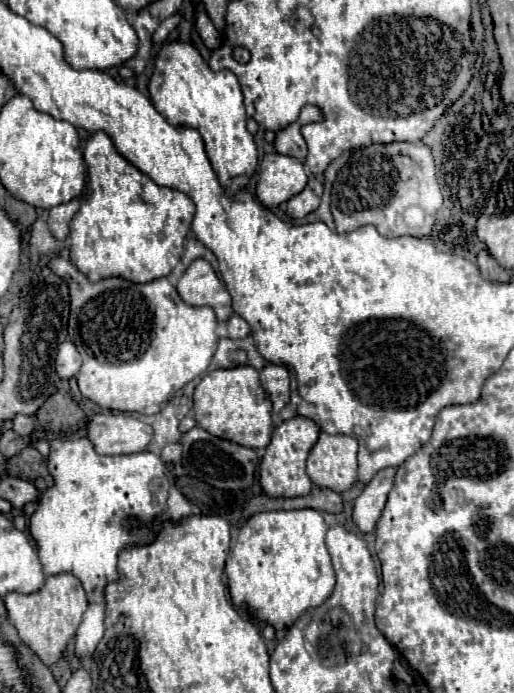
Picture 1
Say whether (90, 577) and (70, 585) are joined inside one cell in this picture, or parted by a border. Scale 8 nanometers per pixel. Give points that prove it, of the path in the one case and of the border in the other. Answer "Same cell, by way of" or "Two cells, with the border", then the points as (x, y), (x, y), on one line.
Two cells, with the border (47, 577), (57, 576), (61, 573), (72, 573), (80, 580), (87, 596), (87, 610), (80, 624)

